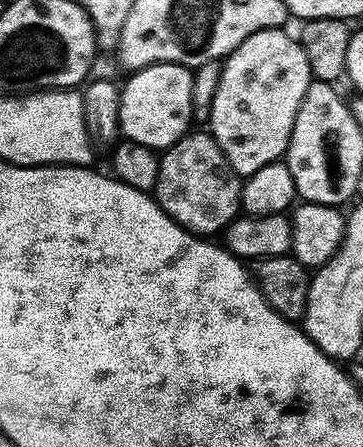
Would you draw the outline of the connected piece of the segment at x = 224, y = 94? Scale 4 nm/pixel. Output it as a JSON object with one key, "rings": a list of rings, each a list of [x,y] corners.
{"rings":[[[287,30],[257,31],[229,52],[221,69],[219,89],[213,98],[208,126],[211,128],[213,140],[217,142],[233,170],[241,177],[254,175],[259,169],[263,169],[263,165],[278,162],[288,151],[295,117],[311,82],[305,50],[294,36],[292,39],[285,31]]]}

